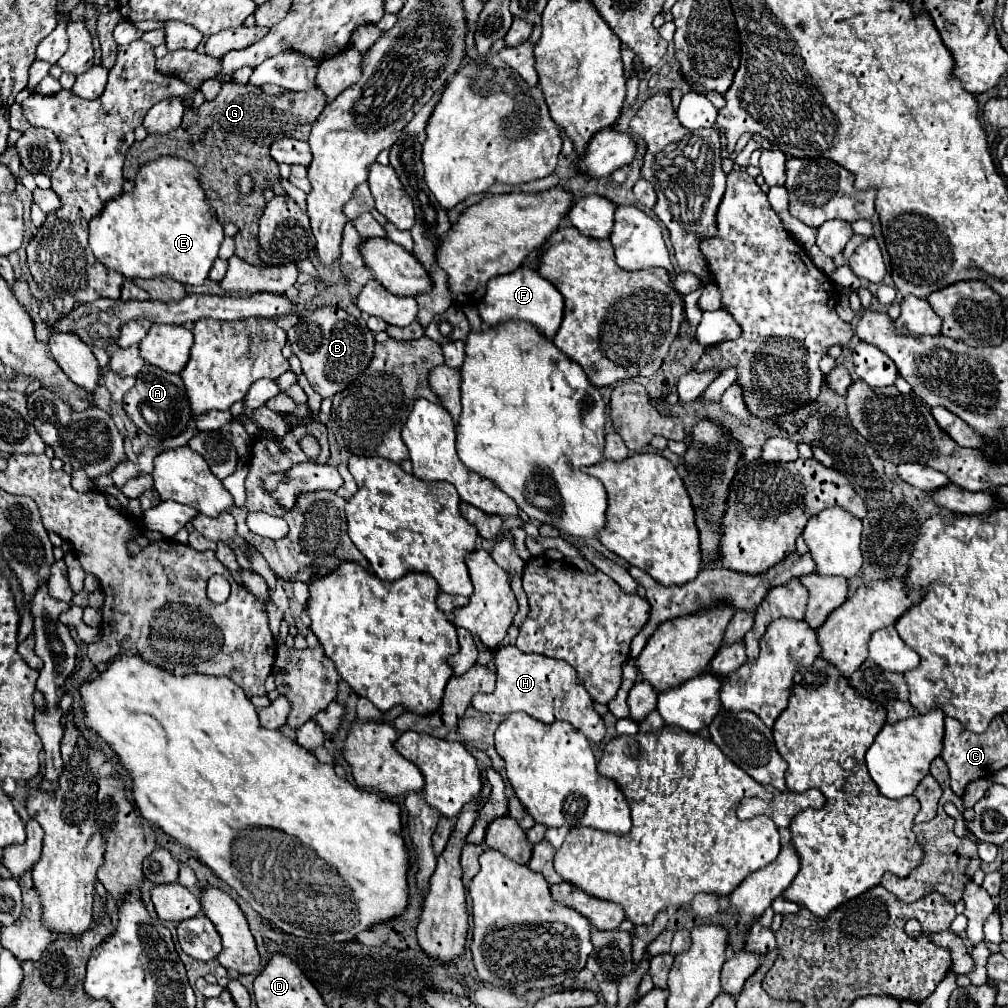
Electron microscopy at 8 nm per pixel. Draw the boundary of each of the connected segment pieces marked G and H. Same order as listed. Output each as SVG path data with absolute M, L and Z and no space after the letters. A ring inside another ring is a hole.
M224 83L220 93L216 95L216 99L212 101L204 101L200 105L200 109L190 109L184 113L182 125L178 129L174 129L172 133L164 133L164 135L148 135L144 141L134 141L134 145L128 149L126 153L126 161L124 161L124 191L132 191L134 187L134 177L140 165L144 165L146 161L154 161L158 157L164 155L182 155L182 159L192 161L194 165L200 167L200 177L202 177L202 185L206 189L208 201L218 217L218 221L222 225L226 223L236 223L240 227L238 235L234 237L236 241L236 255L240 259L244 259L246 263L252 265L262 265L258 259L258 219L264 213L266 201L264 201L264 189L270 187L276 195L286 195L284 187L280 185L280 177L272 177L272 157L270 157L270 145L272 139L284 139L284 137L292 137L292 139L300 139L300 141L308 141L310 129L316 121L316 117L322 113L324 109L324 93L320 89L310 89L310 91L302 91L302 93L294 93L294 91L286 91L282 95L266 95L260 87L254 87L250 83L240 85L240 83ZM240 175L250 175L256 183L254 193L240 199L236 193L236 183L240 179Z
M500 645L494 651L494 663L498 673L496 689L490 695L476 695L472 699L472 707L476 711L498 713L498 715L524 711L542 723L568 721L576 731L584 733L592 743L600 743L604 739L602 717L594 711L592 697L580 683L576 671L566 661L550 659L544 655L526 655L514 645Z

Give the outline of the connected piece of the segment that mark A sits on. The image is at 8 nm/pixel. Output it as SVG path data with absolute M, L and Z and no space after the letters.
M148 363L138 373L136 385L126 393L124 411L142 433L148 433L158 439L168 439L184 433L184 429L192 419L192 409L190 409L190 401L188 401L182 377L176 373L162 371Z

